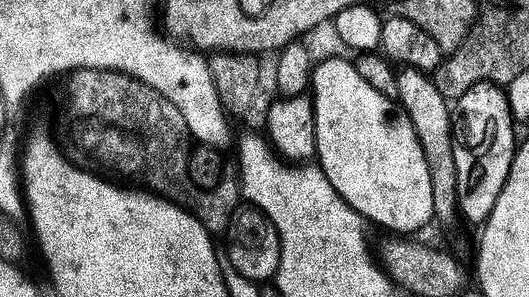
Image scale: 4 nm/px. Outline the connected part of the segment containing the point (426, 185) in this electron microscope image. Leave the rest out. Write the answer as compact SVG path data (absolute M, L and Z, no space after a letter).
M332 57L315 66L311 75L310 100L316 118L316 157L318 168L330 181L330 187L365 222L381 225L392 235L416 235L419 229L433 224L435 218L434 188L426 155L419 142L415 128L407 116L392 114L393 102L362 79L355 64L350 60Z

